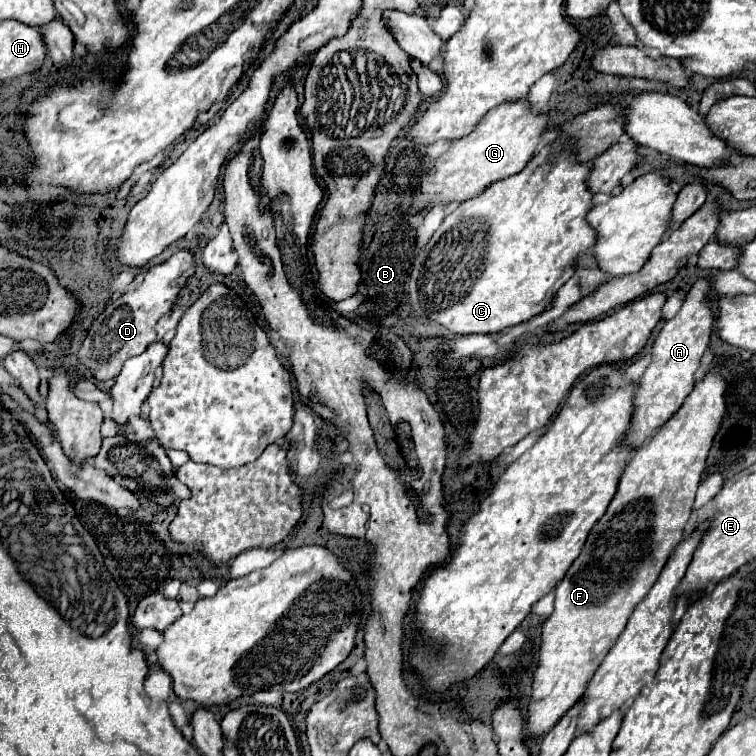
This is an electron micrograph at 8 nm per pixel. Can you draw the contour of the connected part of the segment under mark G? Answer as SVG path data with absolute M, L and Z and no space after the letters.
M524 100L506 102L492 108L482 122L468 136L454 140L450 148L420 176L416 198L412 200L410 212L418 214L428 206L464 202L482 194L492 182L518 174L532 158L542 132L546 130L548 116L534 114Z

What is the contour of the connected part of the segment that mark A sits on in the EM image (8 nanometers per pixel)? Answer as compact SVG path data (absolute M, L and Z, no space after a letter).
M698 280L694 288L688 292L680 312L664 324L660 334L656 336L652 344L652 360L638 382L636 394L634 394L634 414L630 428L626 432L626 446L632 450L640 448L664 422L670 420L670 416L684 404L684 398L694 388L694 372L700 366L700 358L706 352L710 344L710 334L714 328L714 312L708 304L710 294L710 282Z

